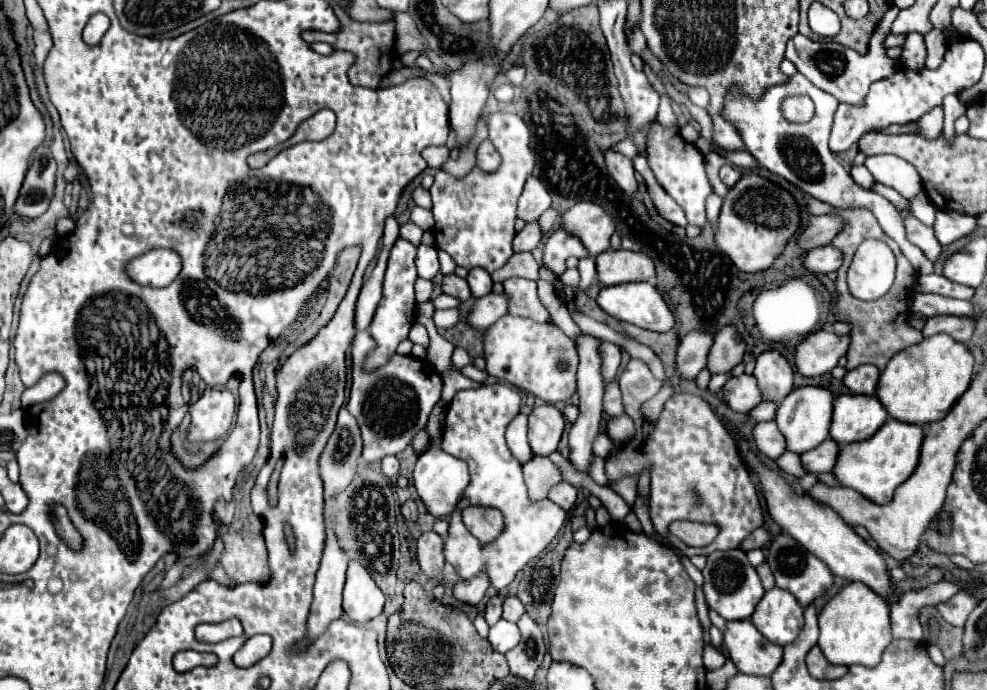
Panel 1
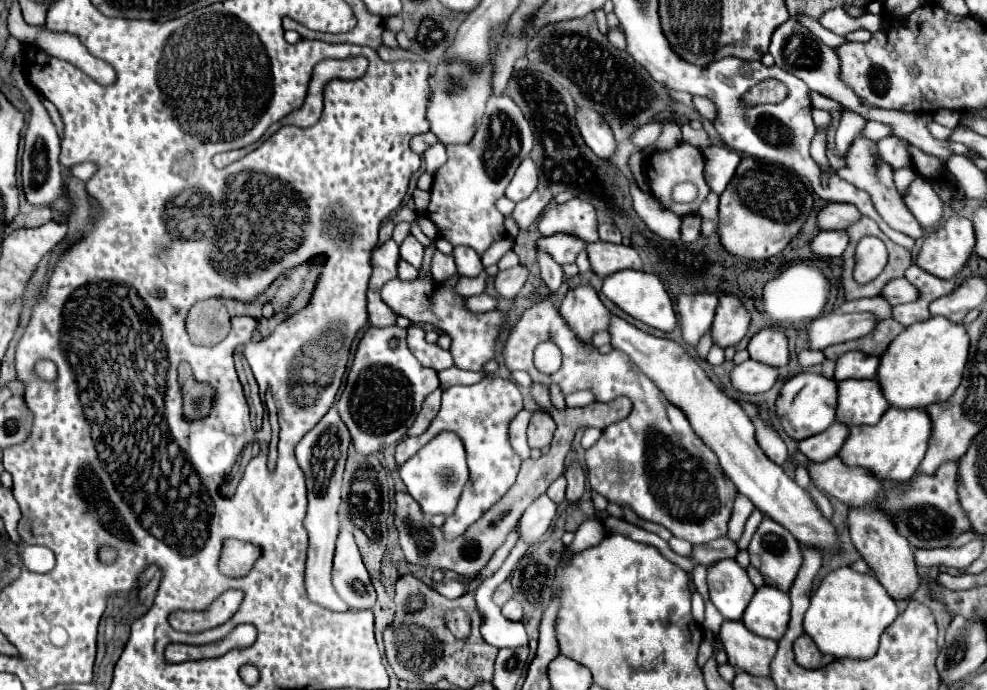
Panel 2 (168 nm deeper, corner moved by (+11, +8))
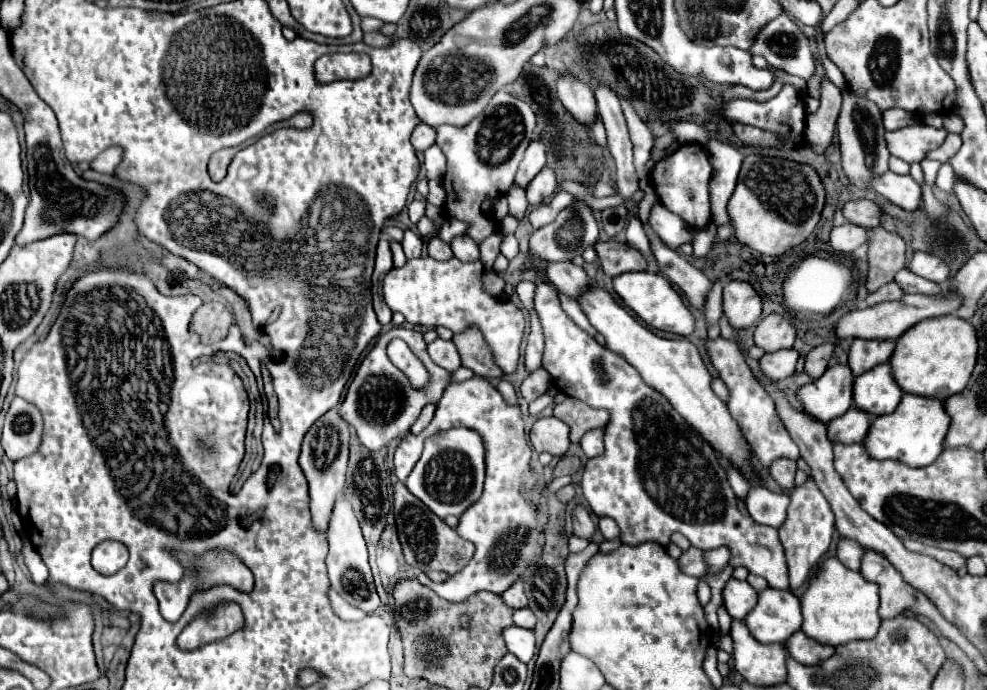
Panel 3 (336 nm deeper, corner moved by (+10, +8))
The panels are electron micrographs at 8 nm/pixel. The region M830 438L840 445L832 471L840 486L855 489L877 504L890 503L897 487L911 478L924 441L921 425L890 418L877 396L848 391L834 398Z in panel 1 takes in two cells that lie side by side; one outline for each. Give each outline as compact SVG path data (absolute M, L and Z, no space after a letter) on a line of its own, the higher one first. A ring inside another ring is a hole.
M848 391L834 398L830 438L840 446L863 442L875 435L890 418L879 398Z
M888 418L870 439L840 446L839 456L832 472L840 486L855 489L877 504L890 503L897 487L910 479L917 469L923 441L921 425Z

